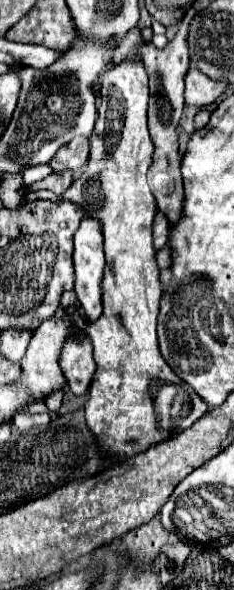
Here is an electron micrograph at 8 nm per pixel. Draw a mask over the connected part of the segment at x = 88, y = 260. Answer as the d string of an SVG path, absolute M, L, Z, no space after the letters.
M85 217L81 221L79 231L75 233L75 293L79 297L79 303L85 313L85 323L91 325L99 315L101 315L101 279L103 279L103 269L105 269L105 257L103 257L103 233L101 233L101 223Z

